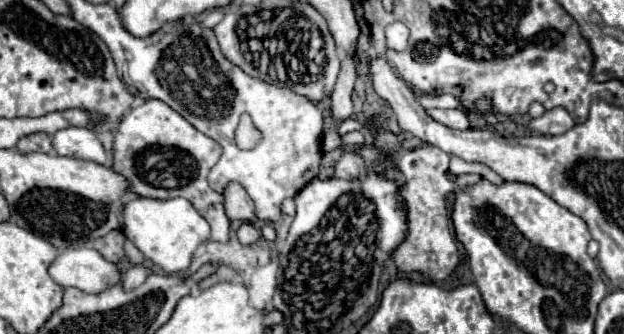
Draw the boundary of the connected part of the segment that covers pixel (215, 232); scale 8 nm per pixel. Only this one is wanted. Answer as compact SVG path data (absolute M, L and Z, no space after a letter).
M218 203L218 207L208 207L204 211L204 219L210 225L210 239L212 241L228 241L228 227L230 227L230 219L226 219L224 207Z

